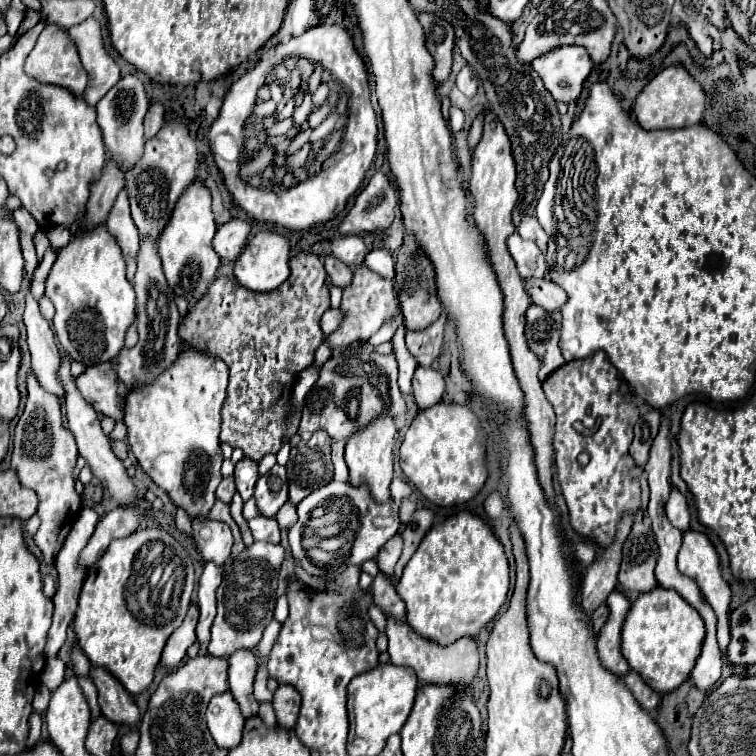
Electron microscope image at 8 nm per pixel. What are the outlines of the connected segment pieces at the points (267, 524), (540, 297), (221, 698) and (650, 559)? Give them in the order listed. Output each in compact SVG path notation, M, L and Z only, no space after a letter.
M256 515L254 519L248 521L248 525L250 525L250 531L254 535L254 541L268 541L268 543L278 543L280 541L278 521L274 517Z
M526 279L526 291L534 305L542 307L546 313L556 313L568 301L564 289L560 289L550 279Z
M226 691L222 695L216 695L206 711L208 719L208 731L212 733L216 745L220 749L234 749L242 743L242 731L246 719L242 717L234 697Z
M638 517L622 549L622 565L618 573L620 585L636 593L648 593L650 589L654 589L656 559L658 559L656 537L650 525L642 521L642 517Z

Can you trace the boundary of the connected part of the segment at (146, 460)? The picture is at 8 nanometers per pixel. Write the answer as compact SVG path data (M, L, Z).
M182 347L170 367L160 373L152 385L138 385L126 397L124 423L128 427L128 445L136 455L140 467L162 487L174 505L182 507L188 517L206 517L214 505L214 491L222 481L222 449L220 449L220 423L222 405L228 387L228 367L224 361L212 357L202 349Z

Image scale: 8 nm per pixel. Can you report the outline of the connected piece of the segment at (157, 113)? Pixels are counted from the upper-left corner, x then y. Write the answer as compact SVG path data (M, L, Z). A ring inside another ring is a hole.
M152 101L150 109L148 109L146 117L144 117L144 137L146 139L154 137L160 131L162 123L164 123L164 107L162 107L160 101Z

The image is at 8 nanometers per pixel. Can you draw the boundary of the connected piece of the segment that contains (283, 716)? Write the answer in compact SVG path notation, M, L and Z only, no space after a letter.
M280 685L274 693L274 711L278 725L284 725L286 729L292 729L296 725L296 717L300 711L300 693L292 685Z

